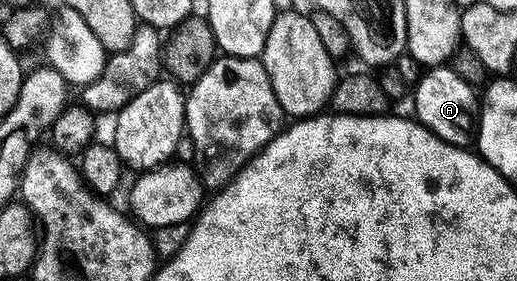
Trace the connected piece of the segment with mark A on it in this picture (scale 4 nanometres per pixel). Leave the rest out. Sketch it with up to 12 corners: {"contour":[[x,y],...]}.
{"contour":[[450,65],[413,88],[417,122],[457,147],[475,142],[480,99]]}

